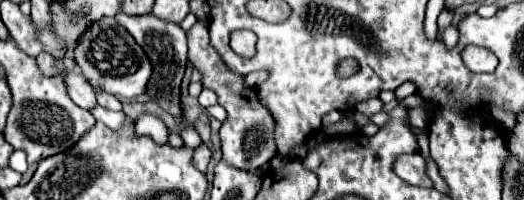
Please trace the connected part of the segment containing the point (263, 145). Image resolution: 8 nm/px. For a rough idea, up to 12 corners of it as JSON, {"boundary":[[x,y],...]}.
{"boundary":[[201,22],[189,60],[215,90],[227,120],[223,160],[261,168],[277,156],[273,114],[231,72]]}

